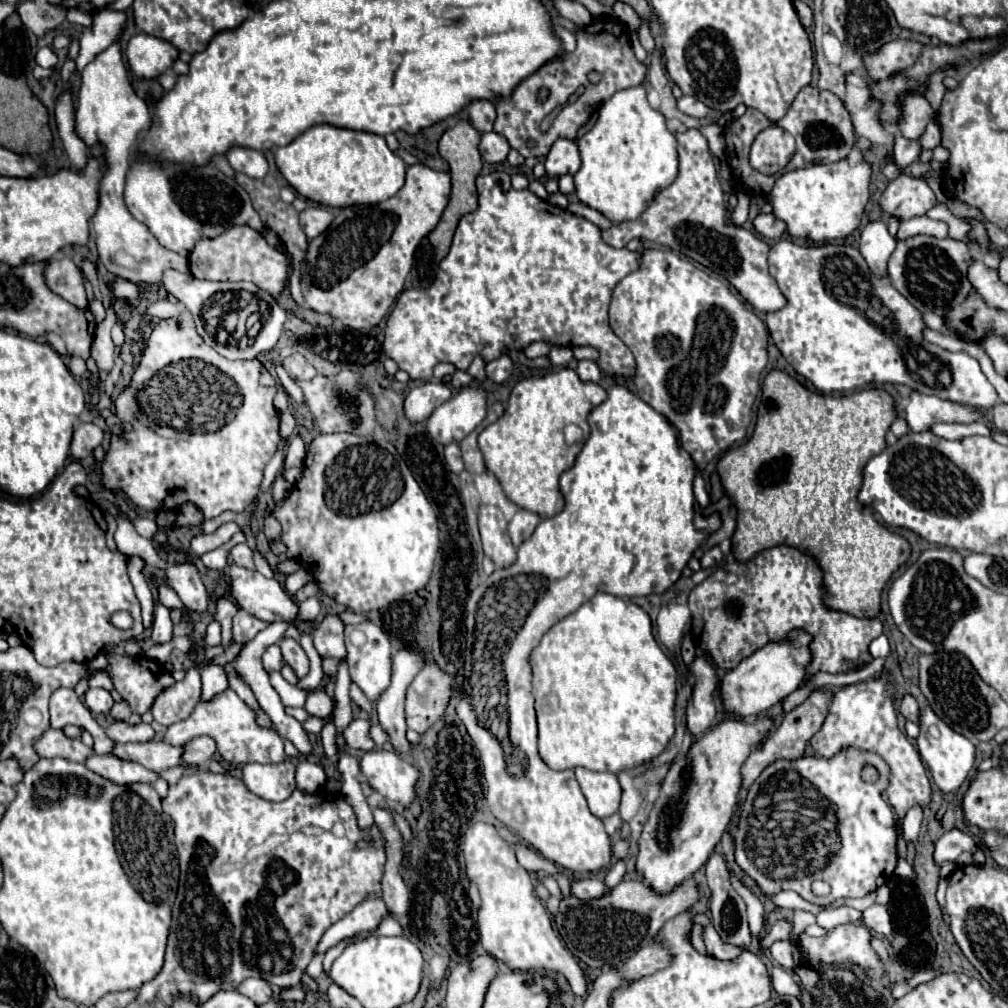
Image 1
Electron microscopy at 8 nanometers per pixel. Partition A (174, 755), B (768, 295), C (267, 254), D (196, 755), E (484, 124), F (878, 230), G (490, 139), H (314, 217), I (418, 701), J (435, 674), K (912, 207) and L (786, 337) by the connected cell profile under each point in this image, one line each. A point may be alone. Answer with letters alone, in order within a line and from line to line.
A
B
C
D
E
F
G
H
I J
K
L

